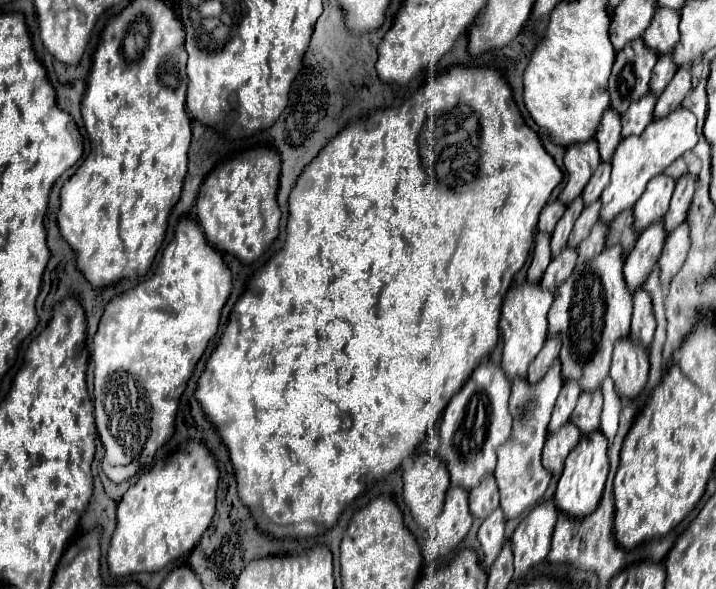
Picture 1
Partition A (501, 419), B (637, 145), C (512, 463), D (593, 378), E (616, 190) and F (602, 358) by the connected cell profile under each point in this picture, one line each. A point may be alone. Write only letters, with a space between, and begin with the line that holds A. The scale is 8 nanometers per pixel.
A
B E
C
D F

